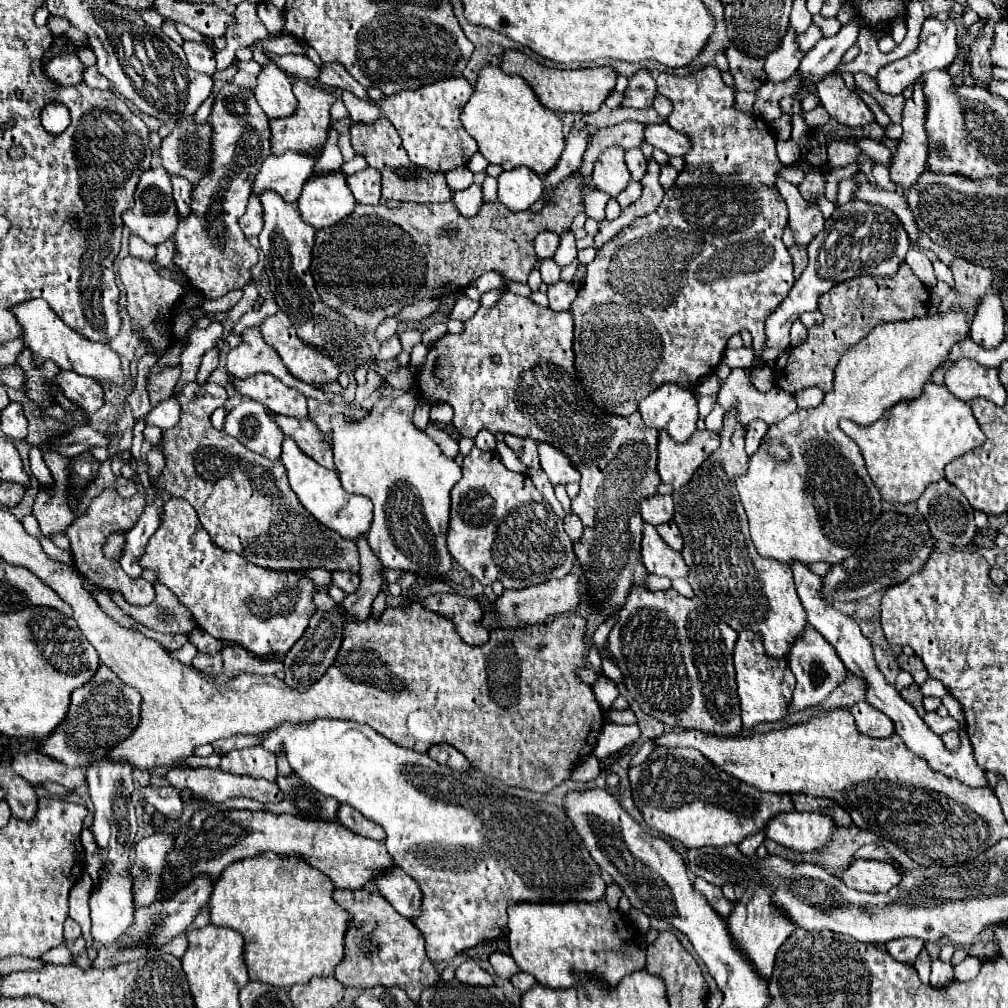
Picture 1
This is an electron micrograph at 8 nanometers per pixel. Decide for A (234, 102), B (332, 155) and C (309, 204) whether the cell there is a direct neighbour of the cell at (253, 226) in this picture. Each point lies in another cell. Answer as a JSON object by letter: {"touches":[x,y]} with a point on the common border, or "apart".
{"A":{"touches":[240,218]},"B":"apart","C":"apart"}

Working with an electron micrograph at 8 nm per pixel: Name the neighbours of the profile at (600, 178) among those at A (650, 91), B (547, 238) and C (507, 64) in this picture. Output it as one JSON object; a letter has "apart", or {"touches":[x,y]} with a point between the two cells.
{"A":"apart","B":"apart","C":"apart"}

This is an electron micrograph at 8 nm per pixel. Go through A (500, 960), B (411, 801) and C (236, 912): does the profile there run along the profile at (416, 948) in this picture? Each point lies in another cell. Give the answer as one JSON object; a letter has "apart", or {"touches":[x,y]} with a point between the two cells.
{"A":"apart","B":{"touches":[425,943]},"C":{"touches":[346,928]}}

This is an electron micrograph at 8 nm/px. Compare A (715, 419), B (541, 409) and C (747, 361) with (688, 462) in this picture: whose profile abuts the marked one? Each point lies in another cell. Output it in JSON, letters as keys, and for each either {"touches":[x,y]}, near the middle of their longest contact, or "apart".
{"A":{"touches":[712,430]},"B":{"touches":[657,458]},"C":"apart"}

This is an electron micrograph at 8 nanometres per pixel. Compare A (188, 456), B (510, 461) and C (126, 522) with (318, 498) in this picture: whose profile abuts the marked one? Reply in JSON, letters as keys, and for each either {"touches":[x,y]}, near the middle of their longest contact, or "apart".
{"A":{"touches":[308,511]},"B":"apart","C":"apart"}

